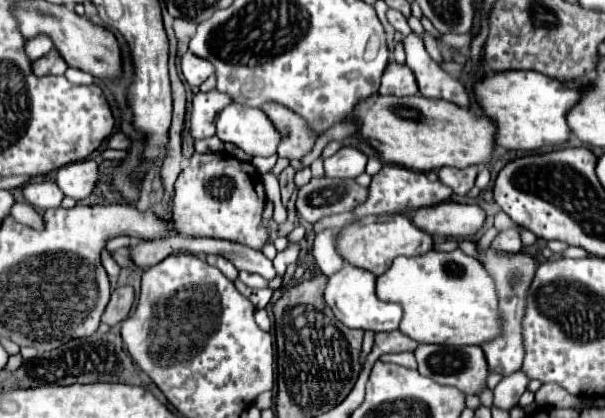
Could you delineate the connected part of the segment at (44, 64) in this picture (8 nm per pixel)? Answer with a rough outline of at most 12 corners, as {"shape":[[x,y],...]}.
{"shape":[[56,49],[34,61],[36,75],[64,75],[68,65]]}

